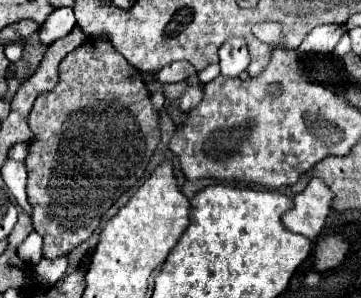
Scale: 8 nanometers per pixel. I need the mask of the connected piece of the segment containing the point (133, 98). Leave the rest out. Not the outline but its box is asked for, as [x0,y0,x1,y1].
[24,36,158,258]

